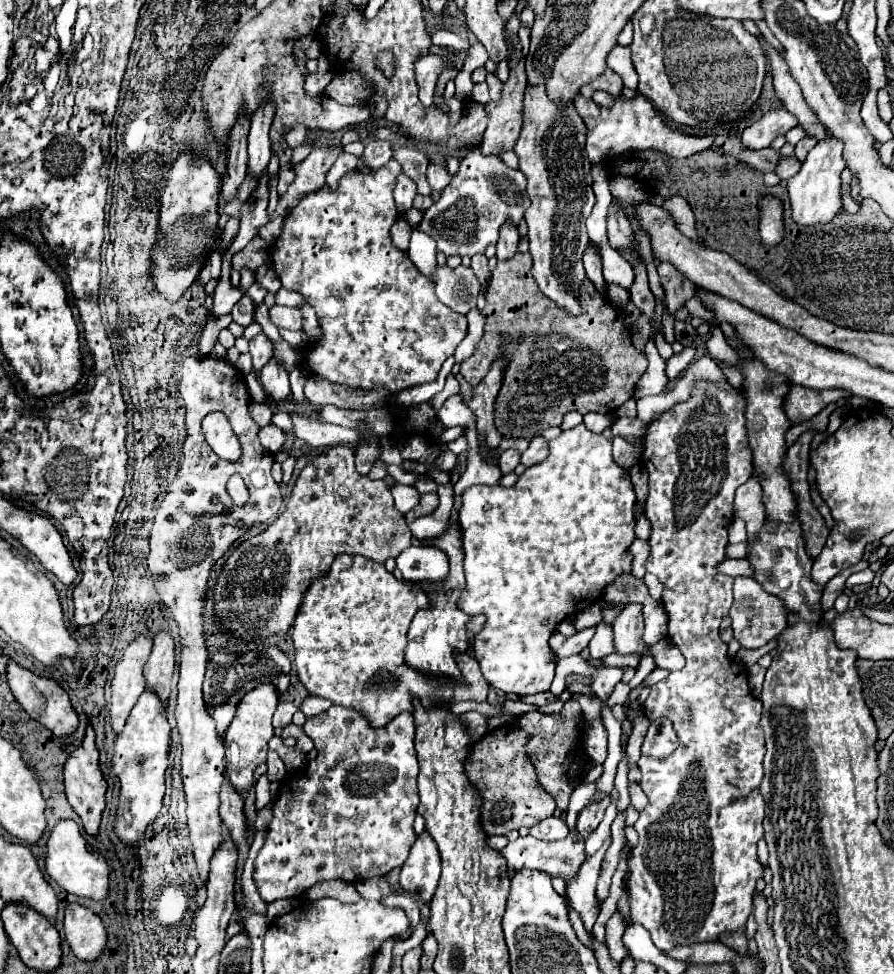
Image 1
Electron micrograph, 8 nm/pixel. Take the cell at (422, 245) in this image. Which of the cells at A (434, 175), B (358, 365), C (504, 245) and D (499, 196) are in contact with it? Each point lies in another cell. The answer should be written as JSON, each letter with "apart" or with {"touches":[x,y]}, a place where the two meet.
{"A":"apart","B":{"touches":[418,268]},"C":"apart","D":{"touches":[429,235]}}

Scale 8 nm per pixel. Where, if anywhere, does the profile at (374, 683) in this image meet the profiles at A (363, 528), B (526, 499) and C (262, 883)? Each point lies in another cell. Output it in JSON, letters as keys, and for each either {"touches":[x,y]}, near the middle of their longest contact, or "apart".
{"A":{"touches":[325,574]},"B":{"touches":[479,668]},"C":{"touches":[367,716]}}

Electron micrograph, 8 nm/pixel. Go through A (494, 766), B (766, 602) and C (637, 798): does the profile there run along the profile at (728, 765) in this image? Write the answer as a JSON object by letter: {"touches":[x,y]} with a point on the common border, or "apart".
{"A":"apart","B":{"touches":[732,598]},"C":{"touches":[645,795]}}

